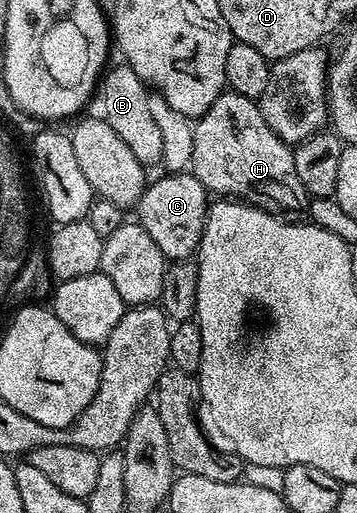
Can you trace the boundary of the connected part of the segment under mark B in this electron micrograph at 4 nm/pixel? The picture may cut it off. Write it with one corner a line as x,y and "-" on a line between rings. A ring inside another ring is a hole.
111,66
99,78
98,85
88,104
89,118
104,121
104,125
111,127
127,143
128,149
136,153
136,157
142,164
161,164
164,140
160,137
160,128
156,126
152,113
148,110
151,92
142,79
136,77
136,73
130,66
121,66
114,68

